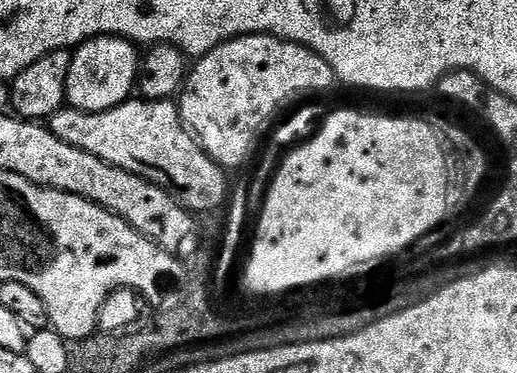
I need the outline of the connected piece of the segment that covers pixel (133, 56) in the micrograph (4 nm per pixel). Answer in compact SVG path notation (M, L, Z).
M110 36L92 37L83 45L75 46L66 79L67 104L87 113L101 113L129 100L137 88L142 68L142 57L139 52L136 54L136 49L133 42Z

